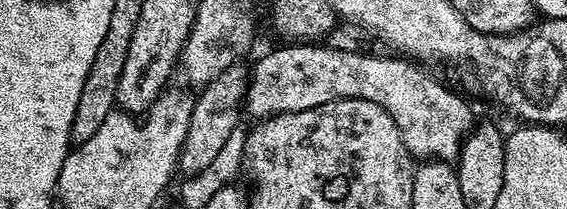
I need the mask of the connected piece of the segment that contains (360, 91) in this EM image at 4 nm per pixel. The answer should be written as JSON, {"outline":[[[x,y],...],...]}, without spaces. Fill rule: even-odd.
{"outline":[[[282,44],[279,50],[264,55],[254,70],[252,66],[249,71],[245,113],[247,110],[254,120],[265,120],[276,114],[316,108],[338,98],[363,98],[392,116],[415,159],[453,163],[476,122],[469,104],[444,83],[437,82],[428,71],[421,70],[426,68],[405,57],[377,58],[362,53],[336,50],[329,44]]]}

